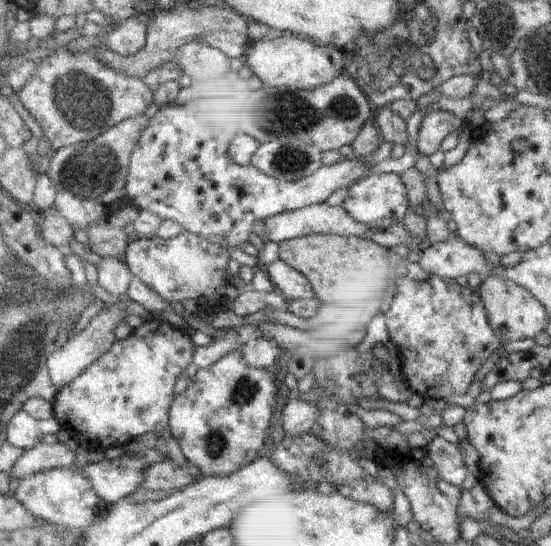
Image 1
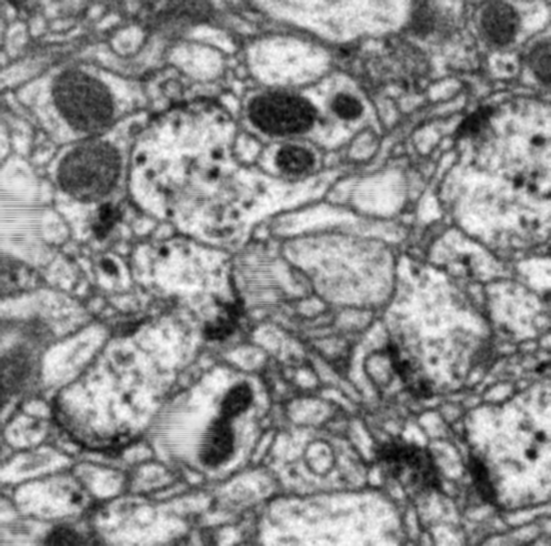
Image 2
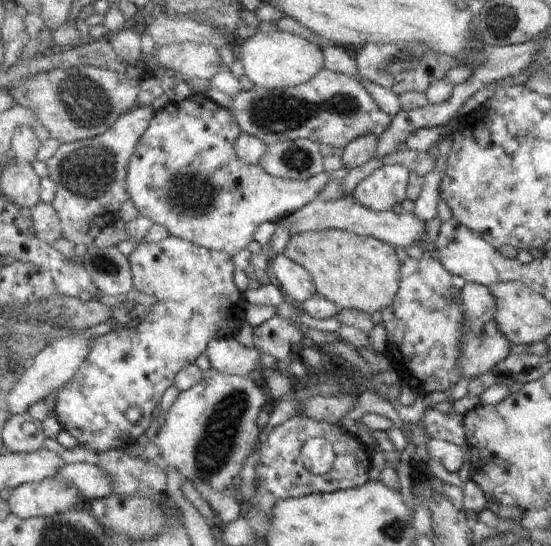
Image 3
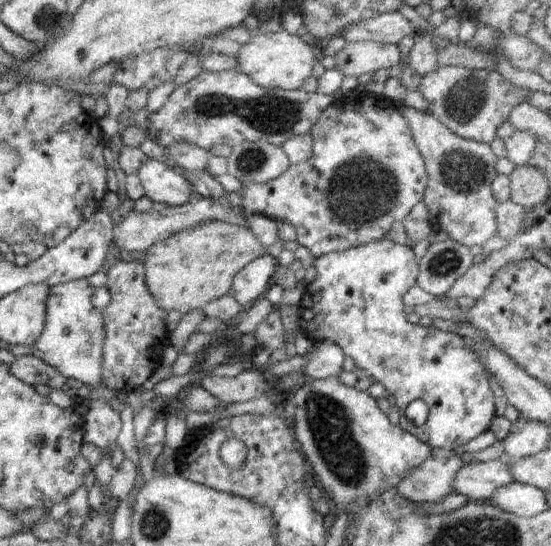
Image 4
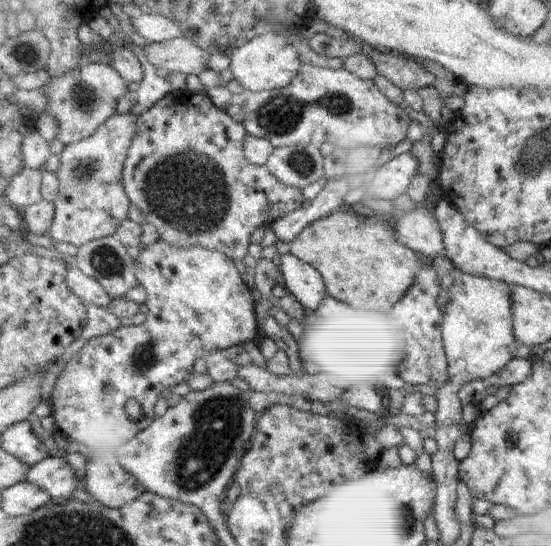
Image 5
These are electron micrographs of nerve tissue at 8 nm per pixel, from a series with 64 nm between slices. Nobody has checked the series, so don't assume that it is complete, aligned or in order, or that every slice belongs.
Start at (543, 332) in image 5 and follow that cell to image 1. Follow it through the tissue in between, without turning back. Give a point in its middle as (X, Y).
(515, 314)

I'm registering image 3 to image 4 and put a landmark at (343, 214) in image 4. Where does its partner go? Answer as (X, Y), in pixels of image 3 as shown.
(207, 214)

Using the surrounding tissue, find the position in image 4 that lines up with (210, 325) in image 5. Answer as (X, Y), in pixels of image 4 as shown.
(340, 325)

